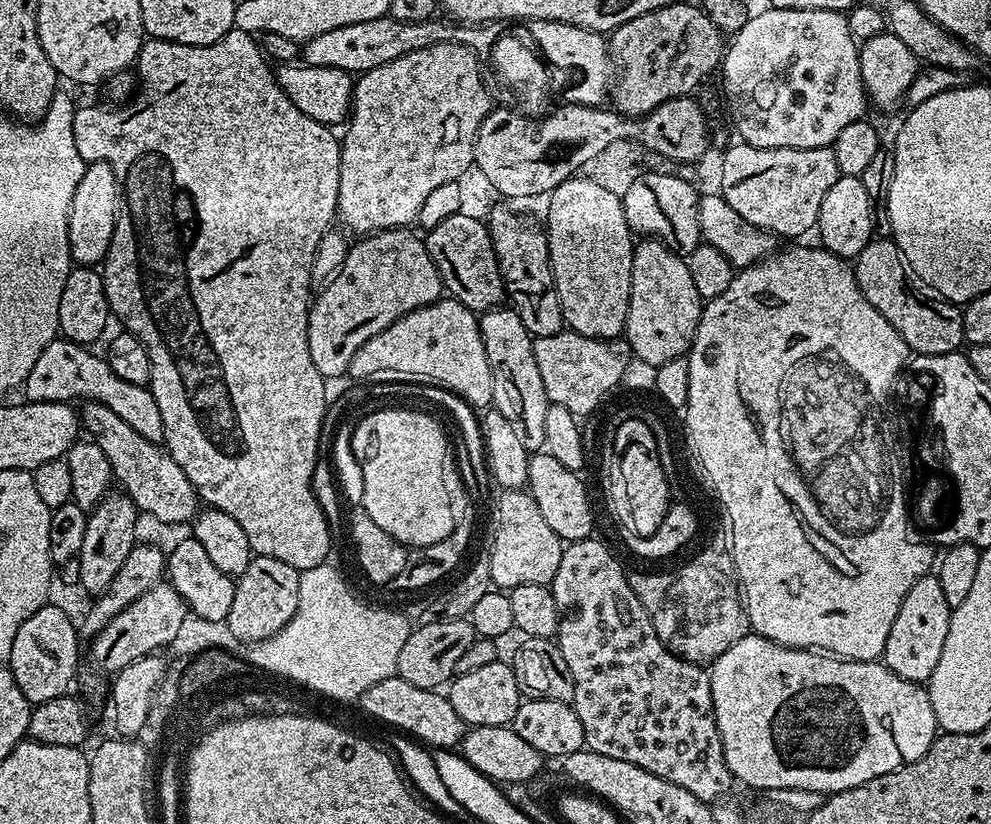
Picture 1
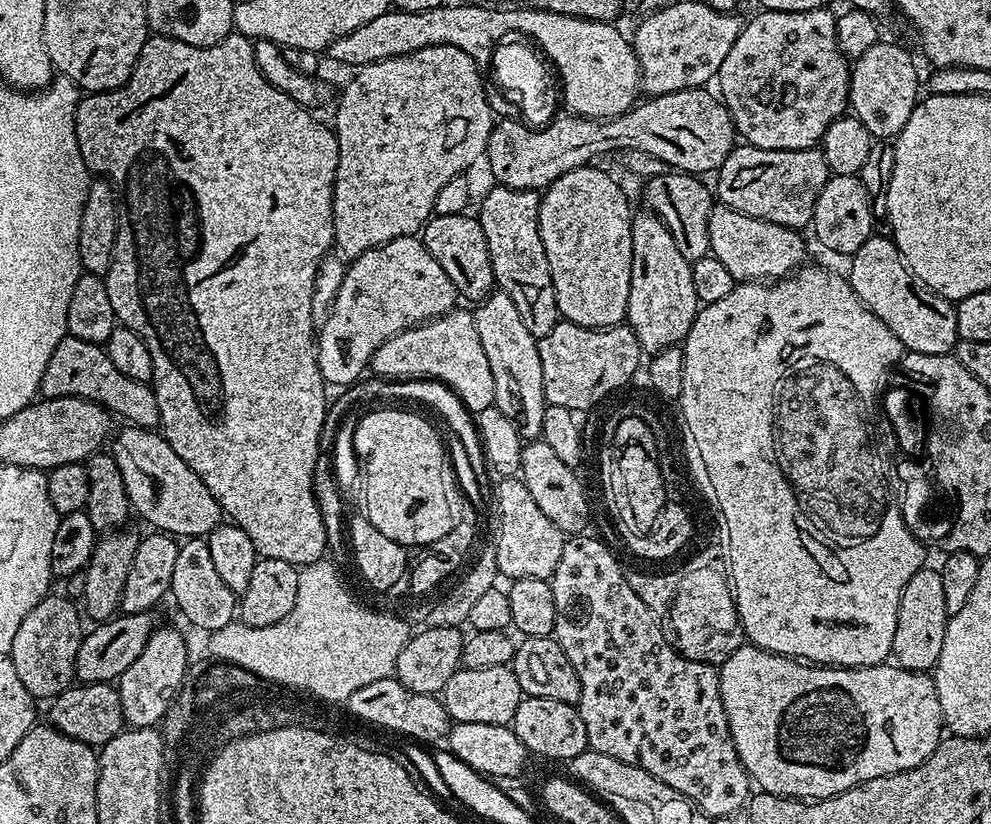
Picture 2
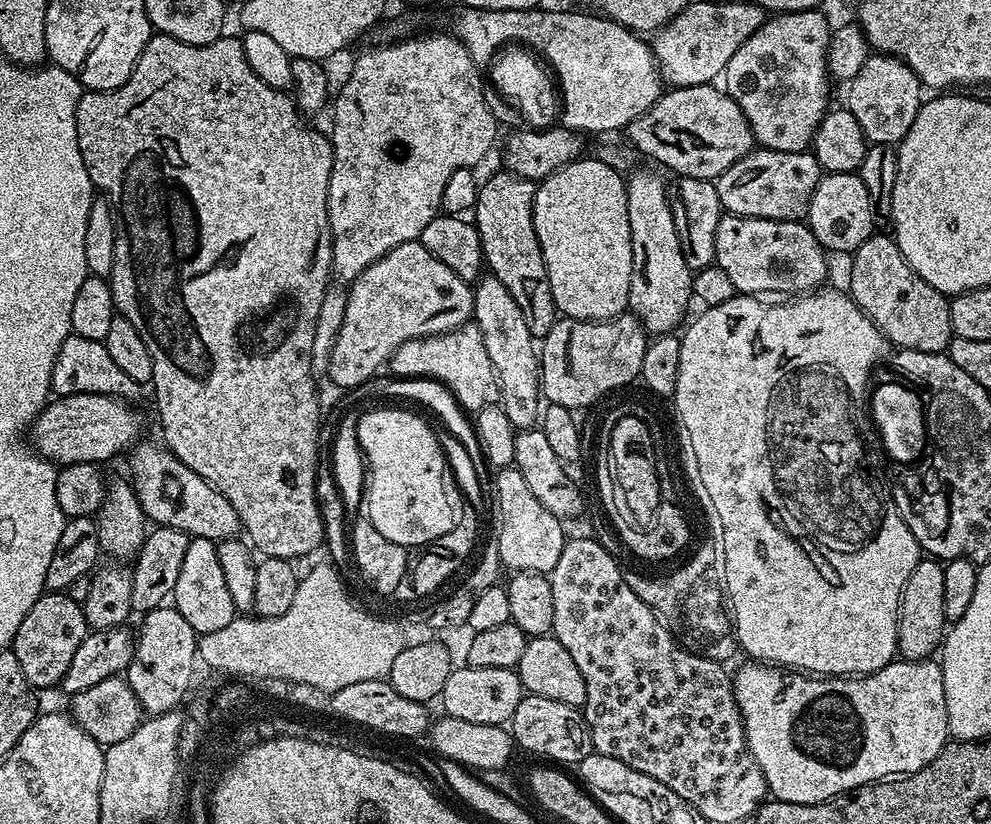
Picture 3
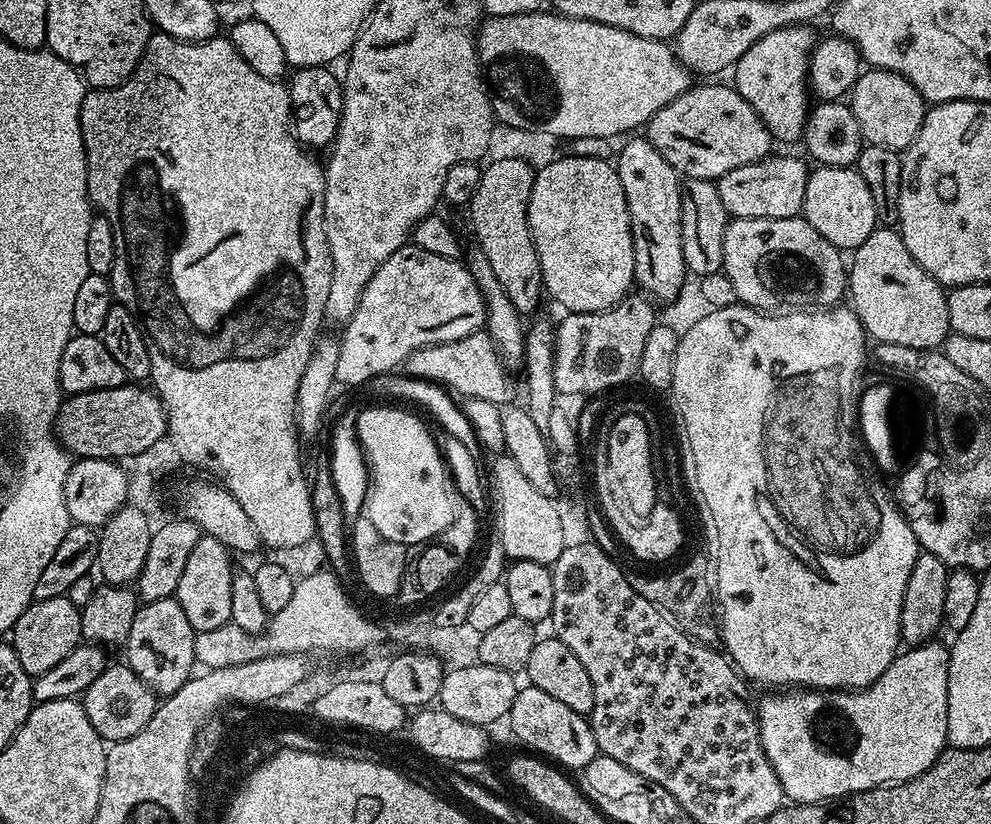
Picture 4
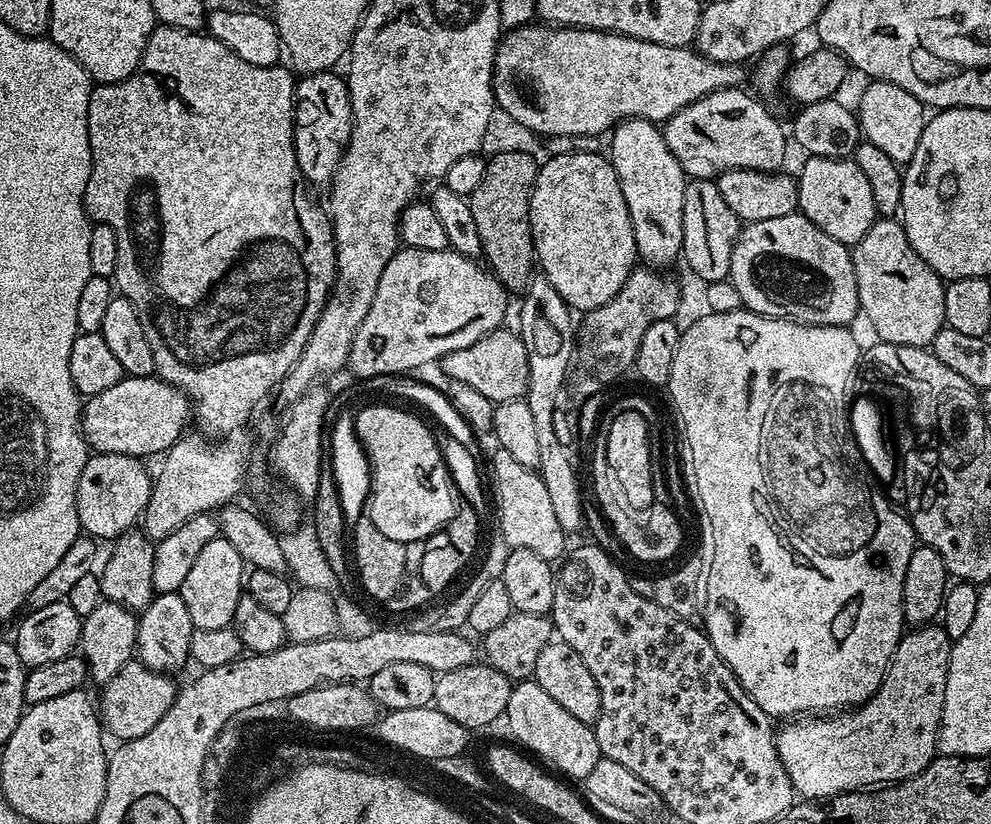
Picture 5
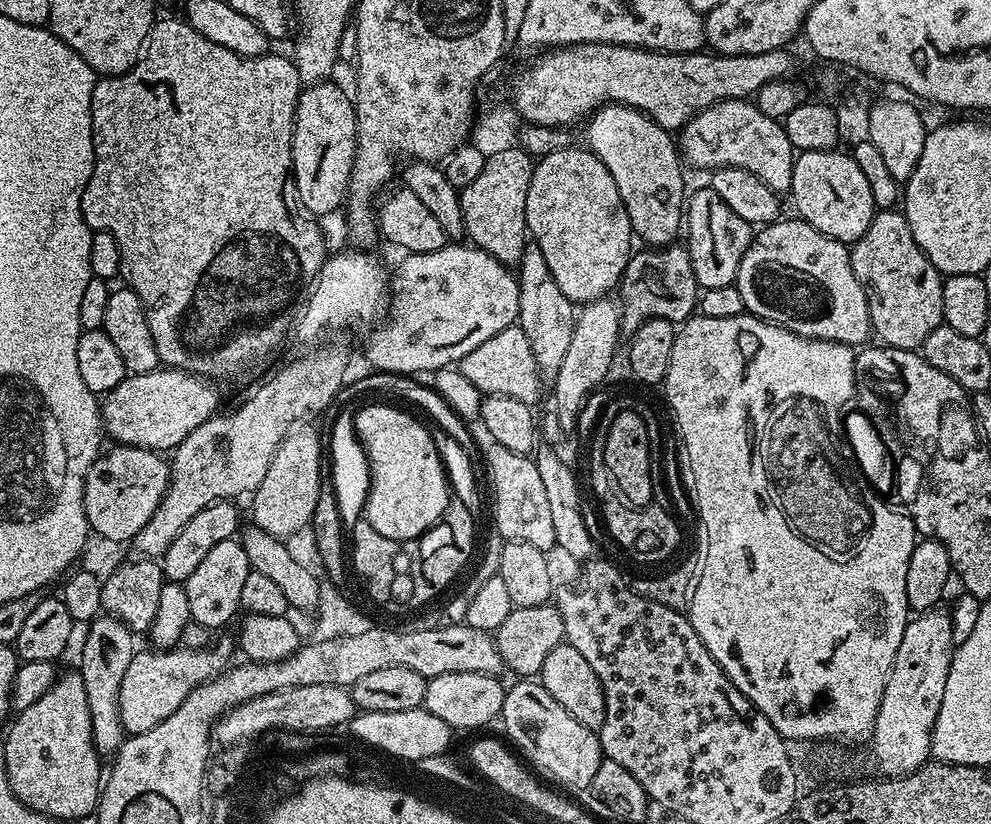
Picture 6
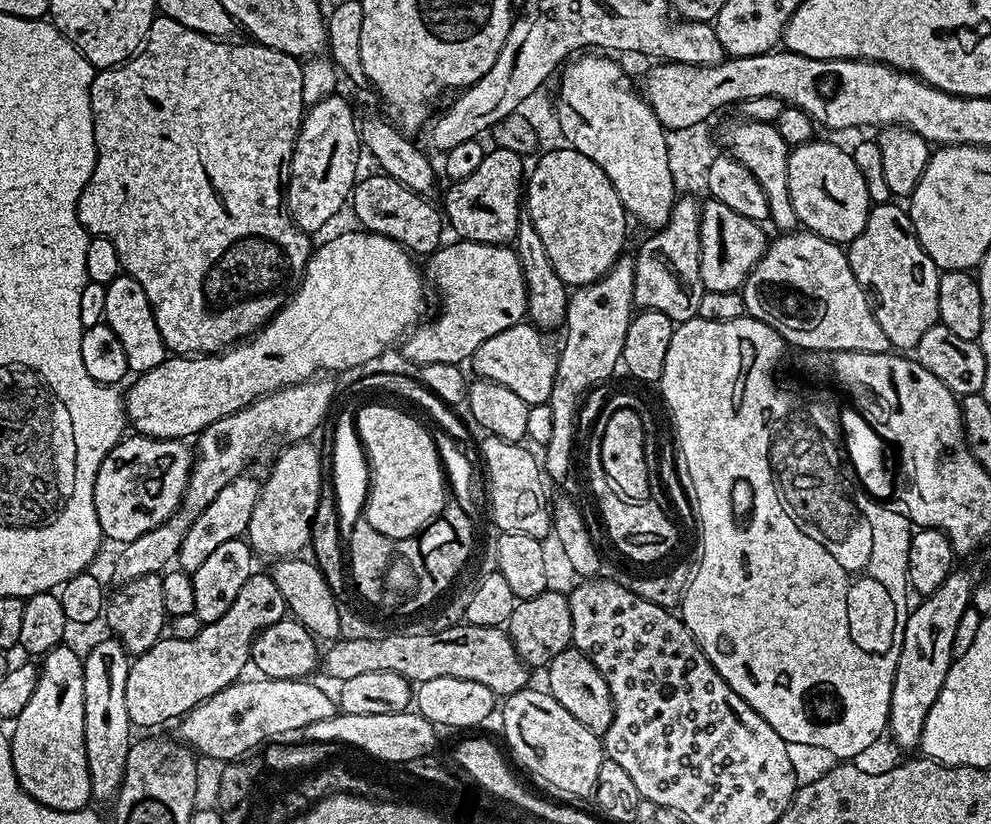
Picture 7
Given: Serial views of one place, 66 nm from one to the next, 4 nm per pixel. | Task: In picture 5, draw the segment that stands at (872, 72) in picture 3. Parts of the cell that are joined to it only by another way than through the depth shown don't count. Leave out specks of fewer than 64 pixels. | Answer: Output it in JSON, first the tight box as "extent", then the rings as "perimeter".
{"extent":[858,80,926,165],"perimeter":[[[872,80],[869,88],[860,96],[860,108],[858,107],[858,119],[860,121],[860,130],[863,139],[867,143],[878,146],[878,150],[890,154],[890,158],[895,164],[907,165],[910,158],[914,158],[914,150],[918,150],[918,138],[922,138],[922,130],[926,123],[926,105],[918,102],[914,94],[906,94],[902,86],[894,86],[885,80]]]}

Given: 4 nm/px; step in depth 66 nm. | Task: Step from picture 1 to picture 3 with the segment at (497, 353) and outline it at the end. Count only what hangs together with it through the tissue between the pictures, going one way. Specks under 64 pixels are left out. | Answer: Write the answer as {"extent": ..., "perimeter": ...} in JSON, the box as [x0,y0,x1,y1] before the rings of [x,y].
{"extent":[472,274,540,429],"perimeter":[[[491,274],[475,281],[472,294],[473,321],[482,330],[491,364],[495,366],[501,391],[501,405],[515,429],[533,427],[540,414],[539,355],[535,337],[530,334],[518,302],[510,298],[510,290]]]}

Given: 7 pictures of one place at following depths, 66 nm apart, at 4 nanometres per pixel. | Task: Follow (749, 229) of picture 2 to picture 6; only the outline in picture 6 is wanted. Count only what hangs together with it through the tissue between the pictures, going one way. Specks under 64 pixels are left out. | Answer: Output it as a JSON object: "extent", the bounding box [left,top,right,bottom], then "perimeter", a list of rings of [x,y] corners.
{"extent":[735,218,873,346],"perimeter":[[[781,218],[772,224],[763,225],[753,235],[752,244],[746,254],[742,254],[735,285],[738,294],[742,294],[745,309],[751,315],[799,336],[860,346],[867,341],[864,340],[867,336],[873,335],[868,299],[852,269],[849,245],[814,230],[814,226],[802,219]]]}

